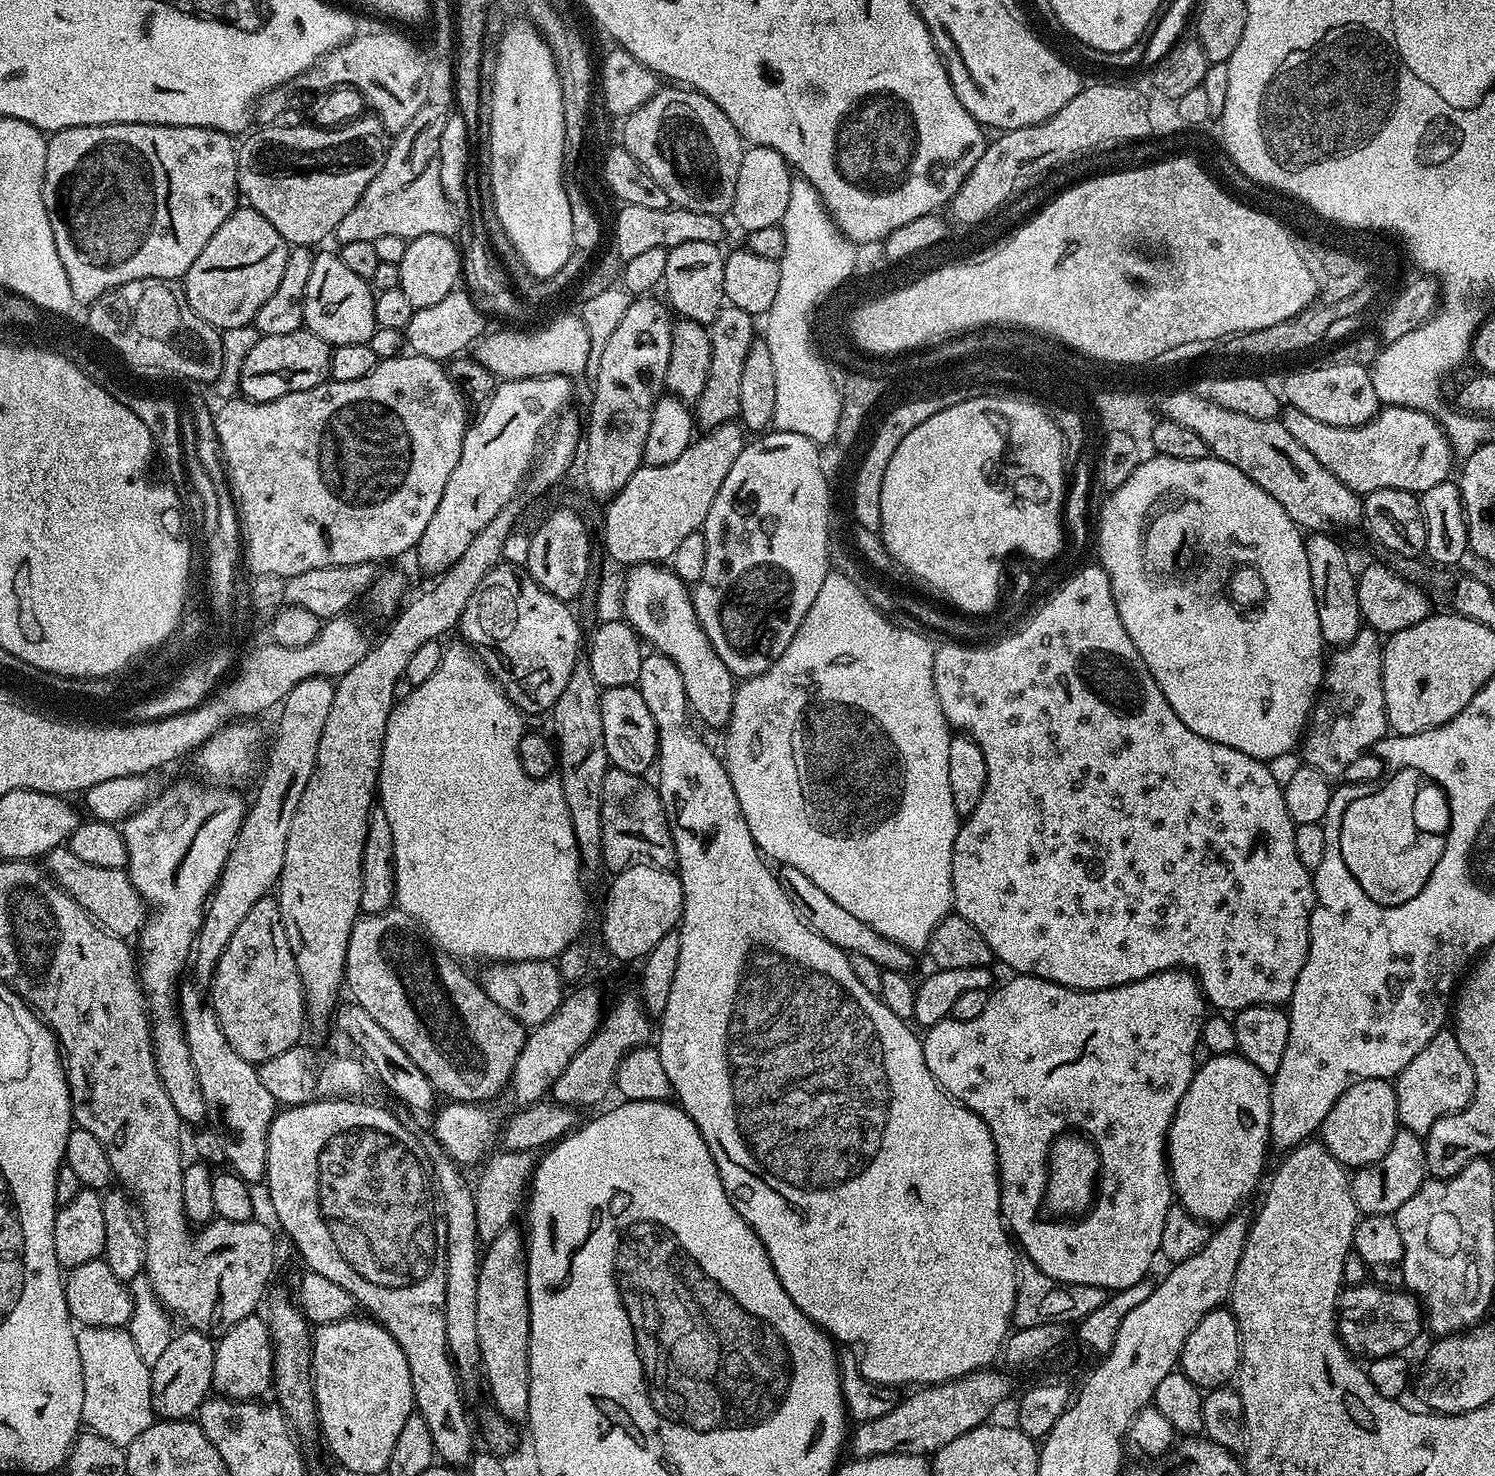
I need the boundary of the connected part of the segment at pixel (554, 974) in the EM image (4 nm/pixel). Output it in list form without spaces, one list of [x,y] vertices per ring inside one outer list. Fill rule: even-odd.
[[[514,960],[492,962],[487,965],[482,979],[484,993],[506,1014],[510,1014],[525,1029],[531,1030],[550,1019],[560,1009],[566,995],[566,985],[552,960]]]

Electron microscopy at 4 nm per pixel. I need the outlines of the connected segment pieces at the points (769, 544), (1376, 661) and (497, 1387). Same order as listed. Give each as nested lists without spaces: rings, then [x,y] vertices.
[[[775,430],[765,431],[753,440],[756,440],[753,444],[740,448],[738,458],[734,458],[734,466],[730,466],[730,474],[726,474],[726,482],[722,482],[710,506],[710,514],[706,514],[702,529],[705,540],[705,569],[692,592],[692,604],[696,608],[701,630],[712,643],[712,649],[716,651],[718,658],[726,662],[726,666],[736,678],[762,675],[783,654],[786,646],[790,646],[798,626],[802,626],[810,606],[814,606],[814,598],[818,598],[818,590],[822,590],[822,582],[826,582],[830,571],[830,542],[824,536],[825,525],[820,520],[821,516],[828,512],[828,501],[824,480],[820,476],[822,452],[820,448],[816,449],[816,440],[811,435],[803,436],[800,433]]]
[[[1361,627],[1359,634],[1345,648],[1331,653],[1324,670],[1324,683],[1312,706],[1312,715],[1302,737],[1302,760],[1307,767],[1329,778],[1340,776],[1364,751],[1375,749],[1379,740],[1389,735],[1386,698],[1382,690],[1381,633]]]
[[[509,1226],[498,1238],[487,1241],[478,1274],[479,1367],[488,1379],[488,1392],[497,1413],[506,1420],[524,1422],[530,1402],[530,1318],[528,1317],[528,1262],[526,1240],[516,1226]]]

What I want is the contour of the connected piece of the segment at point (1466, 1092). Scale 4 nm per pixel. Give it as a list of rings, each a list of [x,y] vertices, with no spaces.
[[[1442,1030],[1418,1054],[1414,1062],[1406,1066],[1399,1076],[1395,1077],[1396,1105],[1398,1106],[1399,1127],[1406,1132],[1413,1132],[1423,1137],[1446,1114],[1454,1114],[1472,1101],[1476,1089],[1474,1070],[1470,1058],[1462,1054],[1455,1031]]]

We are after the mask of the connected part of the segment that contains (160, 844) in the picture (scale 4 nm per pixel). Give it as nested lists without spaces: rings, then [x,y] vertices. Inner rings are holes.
[[[192,780],[172,784],[161,796],[153,795],[122,824],[128,877],[151,909],[138,933],[138,977],[152,1025],[158,1078],[162,1078],[162,1086],[166,1086],[166,1094],[170,1094],[170,1102],[174,1102],[174,1110],[181,1121],[195,1126],[205,1123],[204,1116],[209,1115],[209,1110],[202,1086],[198,1086],[198,1074],[194,1074],[194,1062],[190,1062],[184,1029],[180,1027],[178,985],[184,967],[187,964],[189,967],[204,909],[236,842],[246,811],[246,800],[236,793],[239,791],[204,784],[195,784]],[[152,908],[156,909],[152,912]]]

